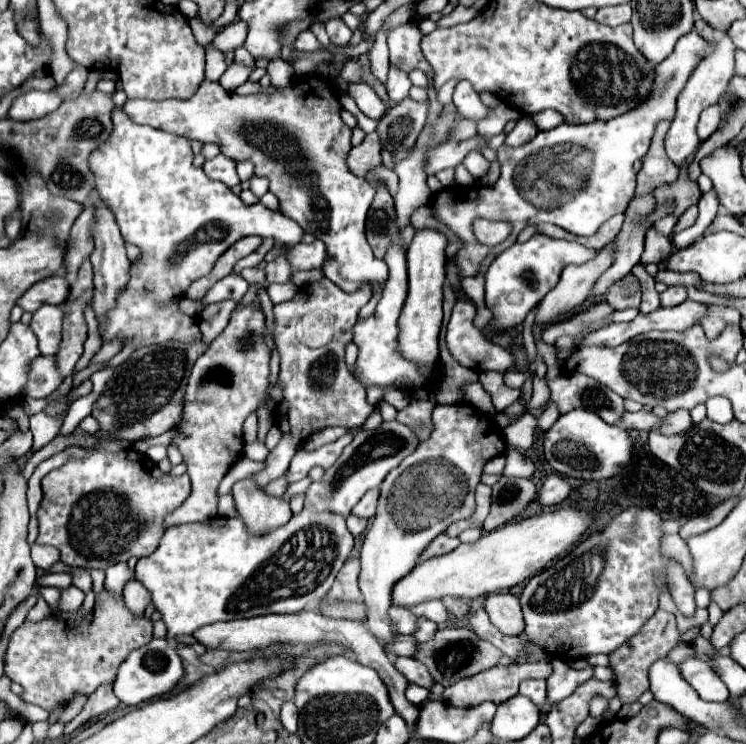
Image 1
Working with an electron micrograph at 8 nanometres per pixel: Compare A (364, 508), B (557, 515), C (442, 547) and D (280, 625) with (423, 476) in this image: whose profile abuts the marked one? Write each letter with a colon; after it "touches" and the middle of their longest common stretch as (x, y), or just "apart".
A: touches (377, 504)
B: touches (396, 582)
C: touches (425, 548)
D: touches (374, 637)

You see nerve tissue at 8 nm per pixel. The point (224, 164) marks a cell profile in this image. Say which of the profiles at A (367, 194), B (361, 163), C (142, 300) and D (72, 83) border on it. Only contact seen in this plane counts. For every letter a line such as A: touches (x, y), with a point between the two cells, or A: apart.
A: touches (228, 157)
B: apart
C: touches (214, 180)
D: apart

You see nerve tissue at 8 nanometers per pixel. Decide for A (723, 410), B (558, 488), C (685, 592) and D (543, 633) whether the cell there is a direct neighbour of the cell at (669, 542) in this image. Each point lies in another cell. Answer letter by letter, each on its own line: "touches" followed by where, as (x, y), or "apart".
A: apart
B: apart
C: touches (682, 568)
D: touches (662, 552)

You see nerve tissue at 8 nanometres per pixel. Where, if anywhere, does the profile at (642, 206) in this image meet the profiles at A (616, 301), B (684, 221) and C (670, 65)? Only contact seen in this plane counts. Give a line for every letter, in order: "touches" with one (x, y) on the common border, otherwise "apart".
A: touches (616, 283)
B: apart
C: touches (628, 203)

